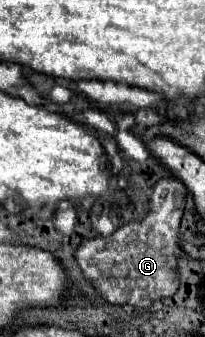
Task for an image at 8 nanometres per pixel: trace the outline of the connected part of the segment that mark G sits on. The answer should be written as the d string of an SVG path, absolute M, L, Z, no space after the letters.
M163 178L153 186L149 212L137 222L117 228L111 236L85 240L75 250L75 260L97 294L109 304L149 308L153 302L173 296L181 282L177 274L179 222L185 210L185 186L175 178Z

